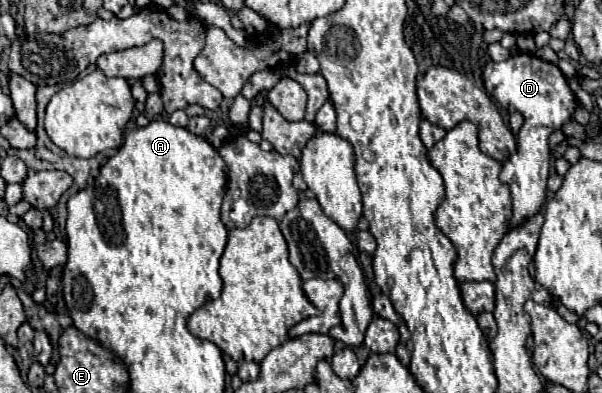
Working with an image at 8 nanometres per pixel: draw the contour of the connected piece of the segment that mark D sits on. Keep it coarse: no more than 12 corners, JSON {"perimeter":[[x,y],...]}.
{"perimeter":[[531,53],[483,69],[487,93],[523,115],[501,161],[511,229],[541,209],[549,135],[579,101],[557,65]]}

